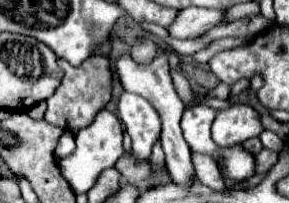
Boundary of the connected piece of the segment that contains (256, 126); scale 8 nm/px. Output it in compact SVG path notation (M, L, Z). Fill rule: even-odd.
M233 103L233 107L219 111L211 127L213 141L219 147L231 147L243 143L251 137L257 137L261 131L263 125L259 121L257 111L241 103Z

